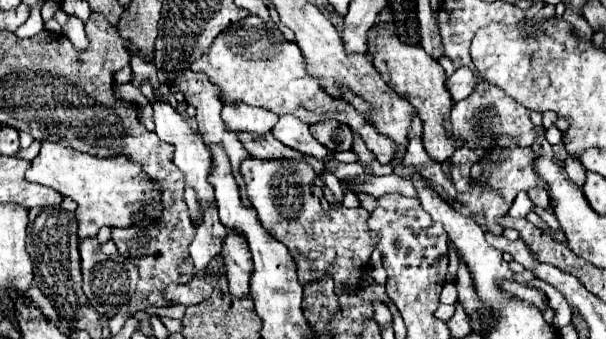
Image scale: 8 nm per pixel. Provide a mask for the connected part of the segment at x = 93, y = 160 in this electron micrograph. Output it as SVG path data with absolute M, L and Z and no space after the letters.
M42 142L40 154L26 172L26 180L56 188L62 196L68 196L78 204L76 220L80 240L94 238L102 226L128 228L140 220L140 214L150 220L156 220L162 214L160 184L148 178L142 166L128 156L98 158L62 146L60 142Z

